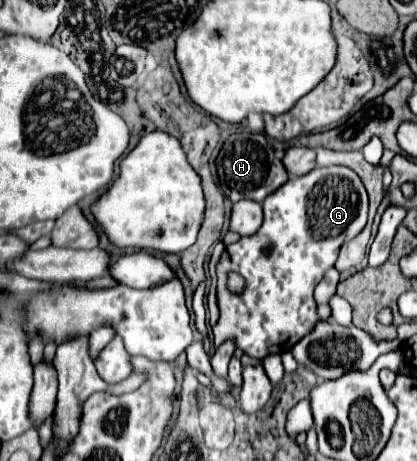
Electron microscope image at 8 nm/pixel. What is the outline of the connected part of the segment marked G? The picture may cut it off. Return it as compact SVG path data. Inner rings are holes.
M326 166L326 168L314 168L304 176L290 178L284 186L280 186L262 202L262 208L264 208L264 224L260 226L260 230L252 236L240 238L234 244L228 244L218 260L216 296L220 318L212 328L216 346L232 338L236 340L236 346L240 350L258 360L262 360L268 354L282 354L282 350L288 352L320 320L316 316L316 302L312 290L316 288L316 282L320 282L324 272L334 266L342 244L356 238L366 226L368 194L360 176L354 170L346 166ZM230 270L244 276L246 280L244 294L230 294L226 290L226 274Z

